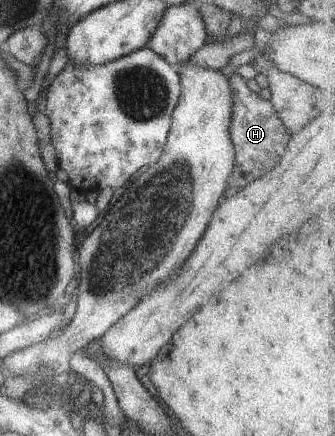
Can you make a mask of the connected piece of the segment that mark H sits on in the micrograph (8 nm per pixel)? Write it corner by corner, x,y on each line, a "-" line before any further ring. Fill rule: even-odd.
233,73
228,77
232,90
233,106
229,121
229,136
234,146
234,165
227,179
227,192
246,187
257,177
263,176
279,162
284,153
290,134
285,130
280,118
269,100
250,91
246,80

